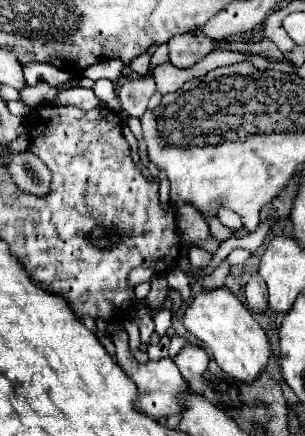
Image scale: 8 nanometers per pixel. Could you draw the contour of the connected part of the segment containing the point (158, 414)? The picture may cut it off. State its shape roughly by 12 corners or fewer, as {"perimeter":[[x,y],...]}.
{"perimeter":[[127,332],[117,364],[139,390],[135,408],[155,420],[179,414],[187,384],[171,358],[139,364]]}

